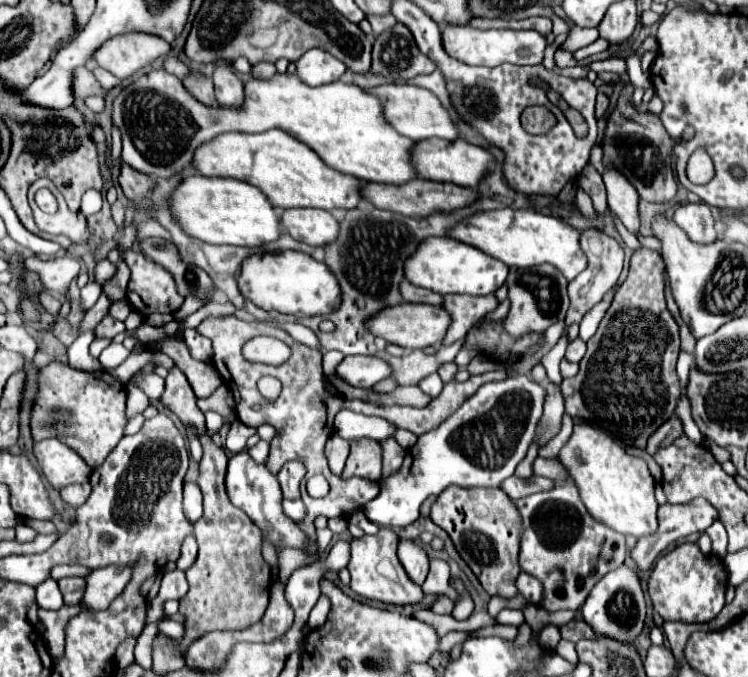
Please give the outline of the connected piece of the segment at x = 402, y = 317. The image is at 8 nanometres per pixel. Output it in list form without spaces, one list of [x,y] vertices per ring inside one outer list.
[[[402,302],[398,306],[382,308],[380,312],[368,318],[368,330],[374,336],[380,336],[386,342],[398,344],[406,350],[422,350],[426,346],[438,346],[446,334],[448,324],[450,324],[450,316],[440,306],[412,304],[412,302]]]

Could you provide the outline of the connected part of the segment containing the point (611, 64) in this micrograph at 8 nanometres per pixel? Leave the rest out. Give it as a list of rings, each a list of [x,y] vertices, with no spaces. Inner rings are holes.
[[[608,58],[608,60],[602,60],[602,62],[592,62],[590,68],[596,70],[596,72],[624,74],[626,72],[626,60],[624,58]]]

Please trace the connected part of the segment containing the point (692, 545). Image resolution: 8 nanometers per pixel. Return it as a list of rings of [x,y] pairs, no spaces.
[[[684,542],[660,556],[654,564],[648,578],[648,594],[654,606],[664,620],[674,622],[698,622],[706,624],[714,620],[724,608],[724,592],[728,586],[728,572],[724,562],[716,556],[702,554],[696,542]]]

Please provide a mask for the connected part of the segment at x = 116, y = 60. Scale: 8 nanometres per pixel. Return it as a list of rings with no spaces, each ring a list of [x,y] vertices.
[[[126,32],[106,40],[92,58],[100,68],[122,80],[168,52],[170,44],[160,36],[148,32]]]

